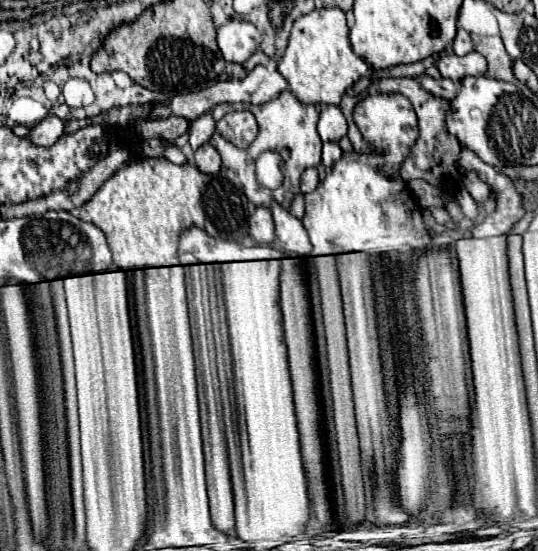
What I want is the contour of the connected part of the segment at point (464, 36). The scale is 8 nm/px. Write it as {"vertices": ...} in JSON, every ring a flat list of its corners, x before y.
{"vertices":[[458,30,452,46,454,46,454,52,458,56,464,56,464,54,468,54,468,52,474,50,474,42,472,42,472,38,470,38,470,34,466,30]]}

